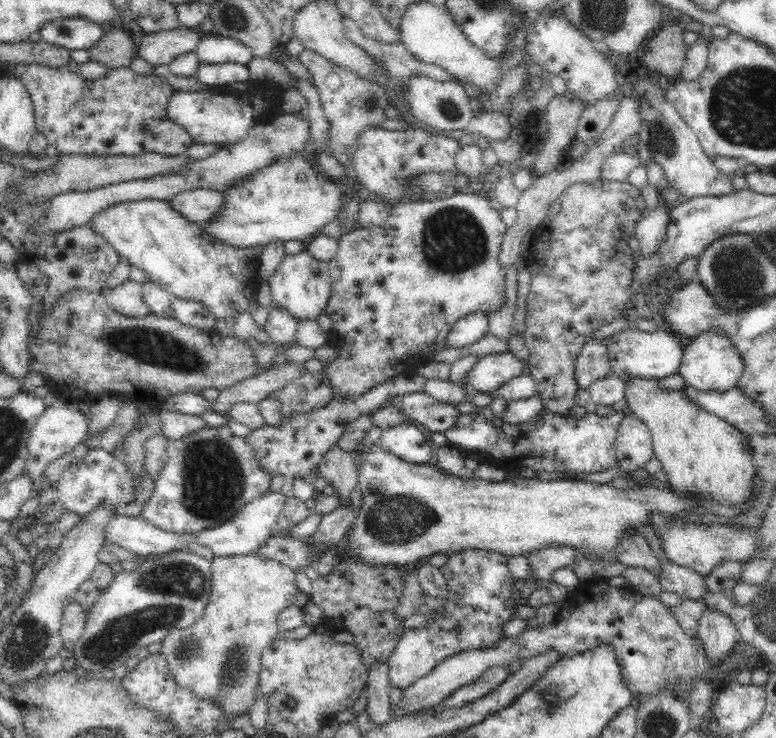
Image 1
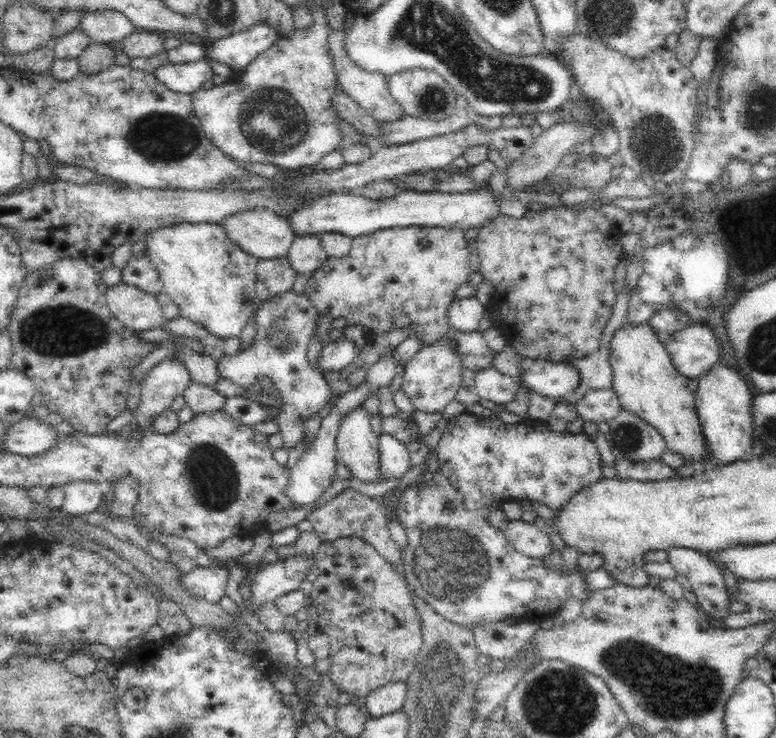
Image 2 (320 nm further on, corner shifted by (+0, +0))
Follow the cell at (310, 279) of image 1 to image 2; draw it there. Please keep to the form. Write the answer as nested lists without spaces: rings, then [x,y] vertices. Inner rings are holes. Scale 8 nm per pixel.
[[[296,235],[287,260],[297,274],[310,276],[312,272],[328,260],[328,254],[322,247],[322,241],[318,235]]]

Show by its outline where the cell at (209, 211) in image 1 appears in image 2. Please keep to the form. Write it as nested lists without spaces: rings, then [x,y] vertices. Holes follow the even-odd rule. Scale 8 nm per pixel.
[[[250,210],[242,214],[228,216],[222,220],[222,226],[228,232],[228,237],[238,244],[245,252],[260,259],[288,258],[288,250],[292,246],[295,233],[288,218],[284,218],[270,210]]]

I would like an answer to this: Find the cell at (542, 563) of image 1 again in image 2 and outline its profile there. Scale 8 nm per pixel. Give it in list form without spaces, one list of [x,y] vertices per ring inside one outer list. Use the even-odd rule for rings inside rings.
[[[520,520],[507,522],[502,527],[506,540],[519,552],[532,558],[543,558],[550,554],[553,545],[544,531],[533,522]]]

